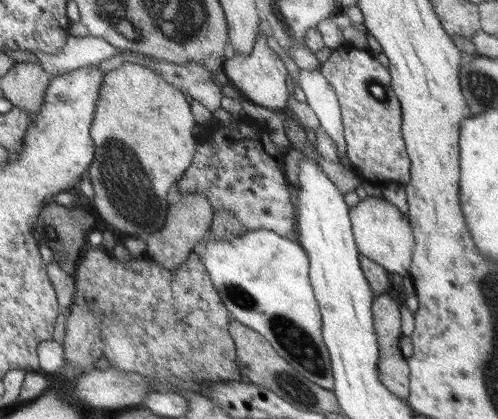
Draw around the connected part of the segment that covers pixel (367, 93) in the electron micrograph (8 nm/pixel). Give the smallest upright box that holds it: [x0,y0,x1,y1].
[325,48,411,181]

